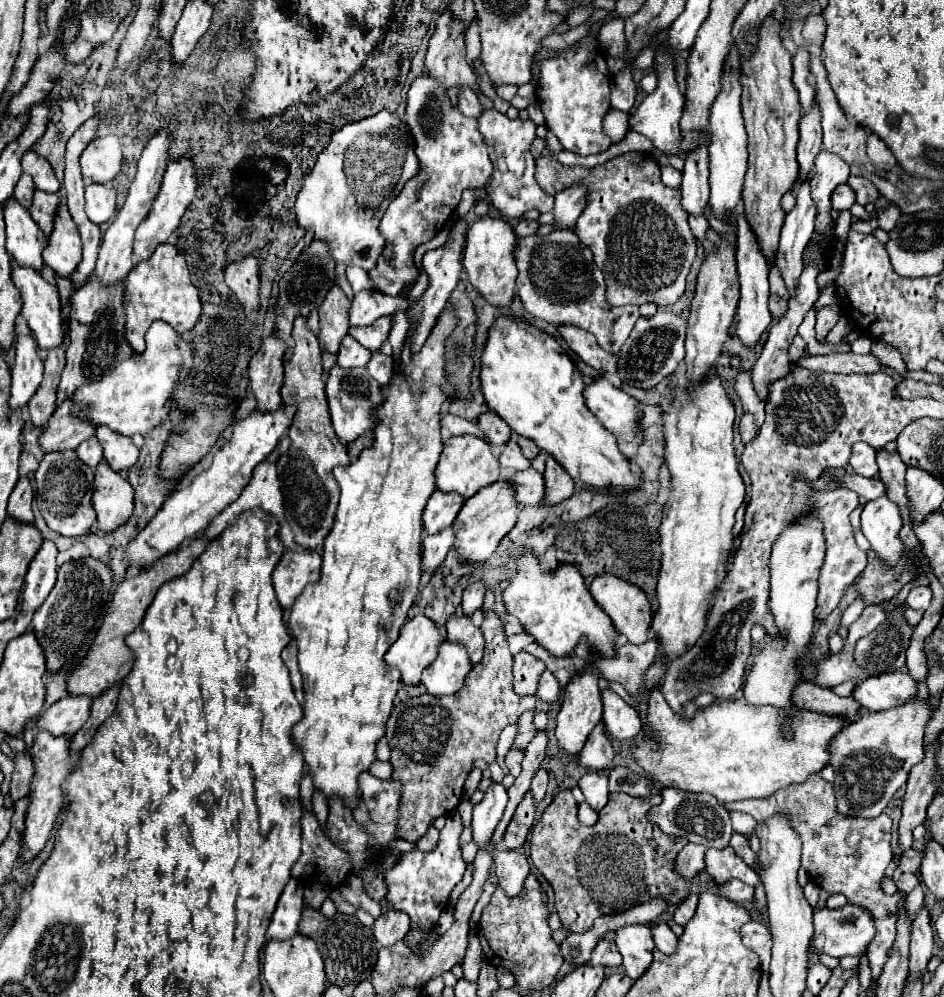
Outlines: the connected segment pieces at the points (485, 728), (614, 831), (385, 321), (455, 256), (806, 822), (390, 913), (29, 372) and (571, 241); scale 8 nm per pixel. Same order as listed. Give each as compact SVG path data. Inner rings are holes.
M493 609L483 611L483 615L485 615L485 619L483 619L483 623L481 623L481 631L483 631L483 635L485 635L485 655L483 655L481 663L477 663L477 665L473 667L471 675L469 675L467 681L465 681L465 687L463 687L459 693L449 695L449 697L435 697L435 695L429 695L429 693L425 693L425 695L421 695L421 697L409 697L409 701L397 703L397 705L393 707L391 717L389 717L389 721L387 721L387 739L389 739L389 743L391 743L393 779L399 779L399 781L403 783L403 797L401 797L401 807L399 807L399 813L401 813L401 819L399 819L399 833L401 833L401 837L403 837L405 841L411 841L411 843L417 843L417 841L427 833L427 829L433 825L433 821L435 821L437 817L451 813L451 811L459 805L461 795L463 795L463 783L465 783L467 775L473 771L473 767L475 767L473 763L475 763L477 759L493 761L493 759L495 759L495 745L497 745L499 733L501 733L507 725L513 725L513 723L519 719L519 715L521 715L523 711L527 711L527 709L535 709L535 703L537 703L537 699L535 699L533 695L529 695L529 697L519 697L519 695L515 695L513 685L511 685L511 679L513 679L513 677L511 677L513 655L509 653L509 647L507 647L507 637L505 637L503 621L499 619L499 615L497 615Z
M563 789L557 793L555 801L545 809L539 823L533 827L531 861L555 891L555 909L561 919L561 929L567 929L571 933L583 933L593 927L593 921L599 915L619 913L655 897L663 897L667 905L677 905L687 897L691 883L675 877L673 869L675 855L687 845L687 841L663 835L659 827L647 821L649 809L659 803L661 793L651 793L645 799L631 797L627 793L611 793L609 803L599 811L597 823L593 827L585 827L577 819L577 801L573 799L571 791Z
M385 315L385 317L377 319L377 323L373 323L373 325L367 325L367 327L351 327L349 329L349 335L353 339L357 339L369 351L379 351L379 347L389 337L391 323L393 323L393 315Z
M465 219L457 221L457 225L453 227L453 231L451 231L451 235L449 235L449 239L447 239L447 243L445 243L445 247L427 251L425 257L423 257L423 269L425 269L425 273L427 273L427 277L429 277L429 285L427 285L425 293L423 293L419 299L415 299L415 301L409 305L409 309L405 311L409 325L415 325L415 329L411 331L411 337L409 337L409 339L411 339L411 353L415 353L415 351L419 351L419 349L423 347L423 343L427 341L431 329L435 327L437 317L439 317L439 313L443 311L443 307L445 307L445 303L447 303L451 291L455 289L457 281L461 279L461 271L463 271L463 265L461 265L461 249L463 249L463 245L465 245L465 231L467 231L467 227L469 227L469 225L467 225Z
M817 773L807 777L803 783L787 785L763 799L749 799L725 805L729 811L743 811L755 819L767 819L771 813L789 813L791 825L801 835L802 855L801 866L819 881L829 895L843 893L847 903L859 905L869 911L875 921L875 937L867 947L867 959L871 967L871 979L877 981L881 975L881 967L887 961L889 949L895 941L895 911L899 897L887 897L881 891L881 879L887 865L893 861L891 849L891 819L881 813L873 819L857 819L845 817L835 811L835 791L833 783L821 779Z
M387 907L383 911L383 915L375 921L373 931L375 931L375 939L383 947L387 947L395 941L401 941L401 939L405 939L407 931L409 931L409 915L405 911Z
M19 335L15 347L17 347L17 359L11 371L13 377L11 399L9 399L11 409L25 407L43 379L43 361L39 357L39 347L35 337Z
M571 229L567 231L553 231L547 237L539 237L539 235L529 235L523 239L517 239L515 245L515 263L519 269L517 275L517 295L523 301L523 307L539 319L545 319L547 323L571 323L575 327L581 327L589 333L593 333L597 337L597 345L607 351L607 353L619 353L621 345L627 341L627 335L631 333L631 329L635 327L635 321L639 319L639 307L611 307L605 301L605 279L603 273L599 271L599 267L595 267L593 263L593 255L591 249L583 247L583 243L579 243L579 239L573 235Z

